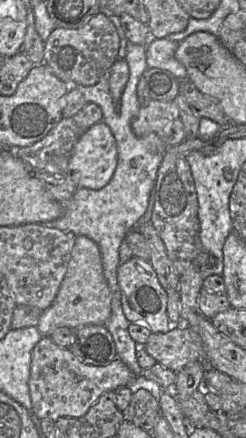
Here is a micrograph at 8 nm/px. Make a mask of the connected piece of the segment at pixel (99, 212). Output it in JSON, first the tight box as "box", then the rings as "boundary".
{"box":[43,41,168,376],"boundary":[[[128,41],[125,60],[129,66],[129,79],[120,100],[119,112],[110,94],[109,75],[104,74],[92,86],[70,85],[83,94],[87,102],[97,104],[103,114],[102,121],[110,128],[117,146],[117,164],[109,182],[101,189],[77,188],[71,198],[59,201],[63,207],[63,214],[51,221],[43,222],[45,226],[56,228],[64,232],[71,232],[75,236],[86,236],[93,240],[101,255],[103,275],[111,292],[111,314],[104,326],[110,332],[117,353],[136,376],[140,376],[142,368],[136,358],[136,342],[128,332],[129,321],[125,317],[121,306],[121,294],[117,282],[117,268],[120,264],[118,249],[125,236],[148,207],[150,193],[156,185],[157,170],[168,146],[156,133],[151,132],[145,137],[137,137],[131,129],[132,120],[138,115],[140,105],[137,96],[139,79],[148,69],[146,63],[146,45],[133,44]]]}

